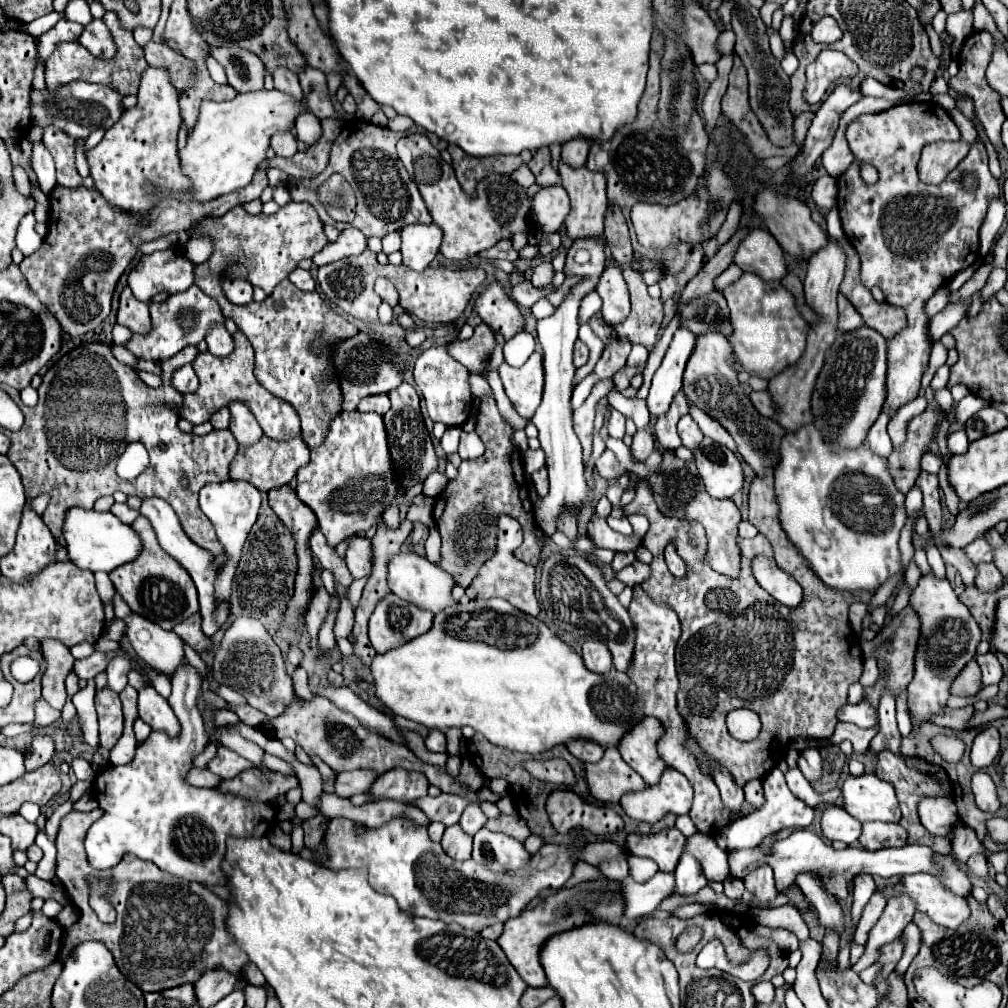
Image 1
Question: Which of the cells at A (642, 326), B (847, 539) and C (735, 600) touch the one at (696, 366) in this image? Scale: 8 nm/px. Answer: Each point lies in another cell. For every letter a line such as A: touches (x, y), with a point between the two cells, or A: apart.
A: apart
B: touches (779, 452)
C: touches (766, 475)

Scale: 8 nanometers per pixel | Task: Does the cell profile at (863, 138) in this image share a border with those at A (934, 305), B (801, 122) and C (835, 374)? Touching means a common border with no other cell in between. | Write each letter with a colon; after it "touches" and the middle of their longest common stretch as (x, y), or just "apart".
A: touches (930, 298)
B: apart
C: touches (884, 374)

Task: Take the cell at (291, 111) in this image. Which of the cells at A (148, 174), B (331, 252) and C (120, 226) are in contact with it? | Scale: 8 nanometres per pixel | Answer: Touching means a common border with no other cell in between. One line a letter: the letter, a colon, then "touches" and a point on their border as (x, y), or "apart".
A: touches (185, 174)
B: apart
C: touches (215, 197)

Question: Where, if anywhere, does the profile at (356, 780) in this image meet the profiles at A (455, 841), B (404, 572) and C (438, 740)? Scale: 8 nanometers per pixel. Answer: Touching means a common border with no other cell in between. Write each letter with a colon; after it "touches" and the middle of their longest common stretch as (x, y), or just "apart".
A: apart
B: apart
C: apart

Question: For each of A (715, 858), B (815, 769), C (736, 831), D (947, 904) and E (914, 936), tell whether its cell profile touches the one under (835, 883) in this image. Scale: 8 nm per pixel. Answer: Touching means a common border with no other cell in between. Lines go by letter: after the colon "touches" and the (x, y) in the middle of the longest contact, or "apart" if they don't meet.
A: touches (728, 862)
B: apart
C: touches (742, 849)
D: touches (923, 872)
E: apart

